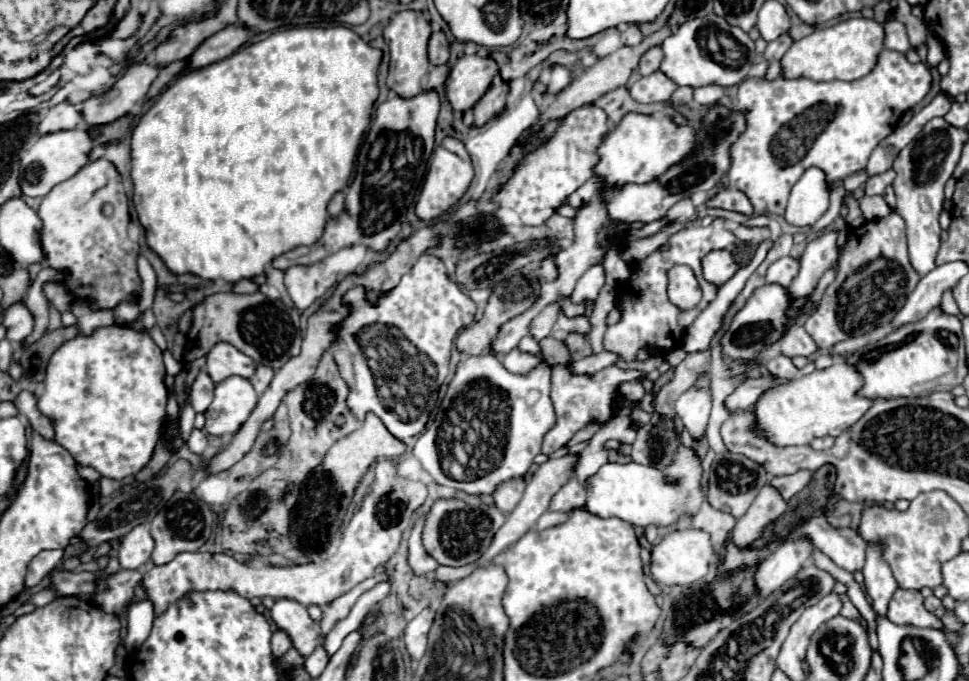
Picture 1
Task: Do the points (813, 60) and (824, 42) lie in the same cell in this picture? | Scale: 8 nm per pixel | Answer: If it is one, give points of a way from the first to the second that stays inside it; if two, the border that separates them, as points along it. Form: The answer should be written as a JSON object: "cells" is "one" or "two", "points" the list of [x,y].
{"cells":"one","points":[[822,60]]}

